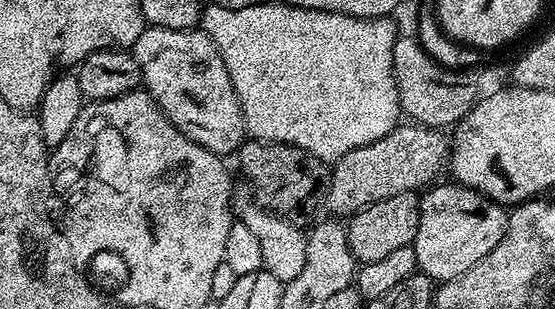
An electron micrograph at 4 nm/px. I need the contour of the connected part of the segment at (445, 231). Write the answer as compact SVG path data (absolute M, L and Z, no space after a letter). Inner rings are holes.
M441 184L420 194L419 227L412 243L418 270L435 283L450 281L475 267L505 237L507 224L506 210L476 188Z

